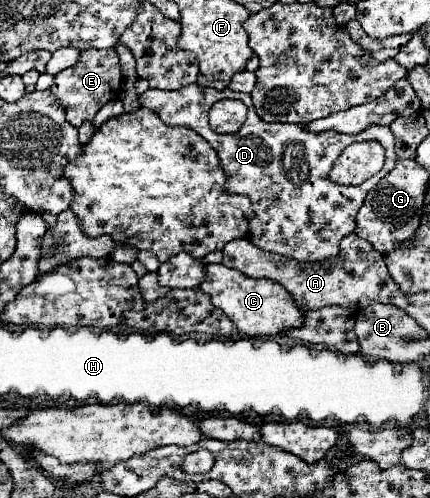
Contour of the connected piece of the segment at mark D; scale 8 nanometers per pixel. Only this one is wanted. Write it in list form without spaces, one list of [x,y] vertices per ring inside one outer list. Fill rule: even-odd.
[[[187,85],[179,91],[161,91],[161,89],[149,89],[143,95],[139,95],[139,101],[143,107],[157,111],[157,115],[161,117],[161,121],[169,123],[169,125],[185,125],[191,127],[193,131],[197,131],[219,155],[219,165],[227,175],[227,191],[229,193],[239,193],[239,195],[247,195],[251,199],[251,207],[255,217],[249,221],[249,233],[247,239],[261,247],[263,251],[271,251],[271,253],[279,253],[297,261],[323,261],[327,257],[335,257],[339,253],[339,243],[345,235],[355,231],[355,215],[361,209],[369,189],[381,179],[385,177],[393,167],[395,167],[395,137],[389,131],[389,127],[369,127],[359,135],[343,135],[343,133],[335,133],[335,131],[323,131],[323,133],[309,133],[307,129],[303,129],[301,125],[293,125],[293,123],[265,123],[263,119],[259,119],[255,115],[255,107],[251,101],[251,95],[247,93],[235,93],[231,89],[223,89],[223,91],[215,91],[215,89],[207,89],[201,85]],[[221,99],[239,99],[249,107],[249,115],[247,121],[243,123],[243,127],[233,133],[233,135],[219,135],[215,133],[209,123],[207,123],[207,115],[209,109],[213,107],[213,103],[221,101]],[[357,141],[377,141],[383,145],[385,149],[385,165],[383,169],[373,175],[371,179],[367,179],[363,185],[359,187],[341,187],[329,181],[327,173],[333,167],[335,159],[341,155],[341,151]]]

